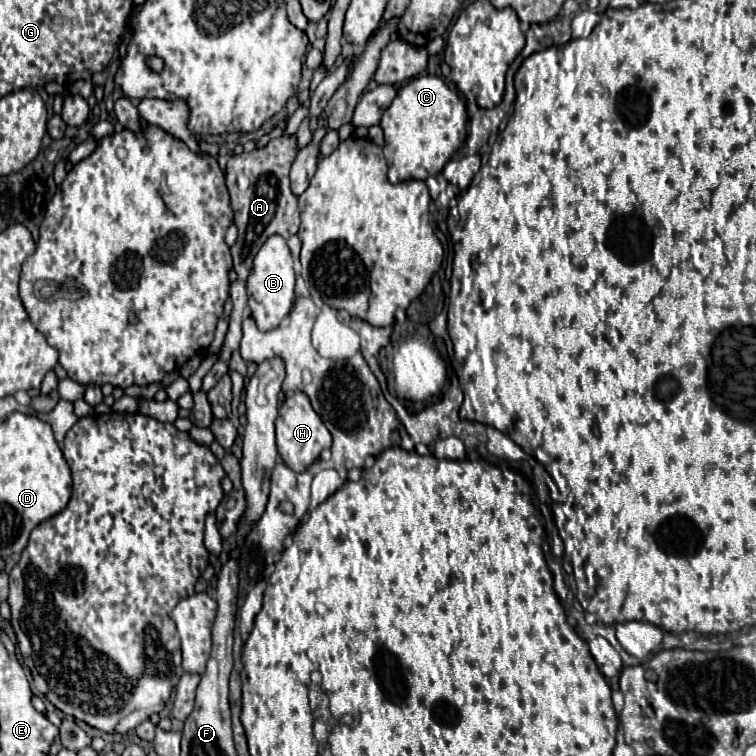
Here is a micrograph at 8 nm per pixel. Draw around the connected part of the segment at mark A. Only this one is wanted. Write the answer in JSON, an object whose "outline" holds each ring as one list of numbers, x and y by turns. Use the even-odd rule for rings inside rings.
{"outline":[[285,135,279,139,271,139,265,147,233,155,227,161,227,189,231,195,231,207,235,213,235,225,239,229,237,243,231,247,233,253,233,269,237,273,237,279,231,283,231,301,233,301,233,313,229,319,229,329,225,335,225,343,219,351,219,357,211,371,203,377,203,391,213,389,213,385,227,373,229,369,229,359,235,349,239,349,241,343,241,317,243,309,247,307,247,293,245,293,245,281,249,277,253,257,261,249,261,245,271,237,271,235,281,235,289,239,299,231,299,209,297,209,297,195,291,191,291,181,289,181,289,169,291,163,297,155,297,137,295,135],[285,185,285,197,279,197,283,193]]}

